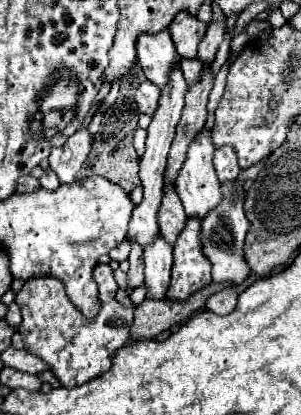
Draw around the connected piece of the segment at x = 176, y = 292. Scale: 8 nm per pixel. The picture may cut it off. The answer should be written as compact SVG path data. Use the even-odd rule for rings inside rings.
M188 218L184 230L180 232L176 244L174 244L174 264L172 264L172 280L168 286L166 296L184 300L190 296L190 292L200 290L202 286L208 286L212 280L212 266L210 260L202 252L200 242L200 230L202 220Z

